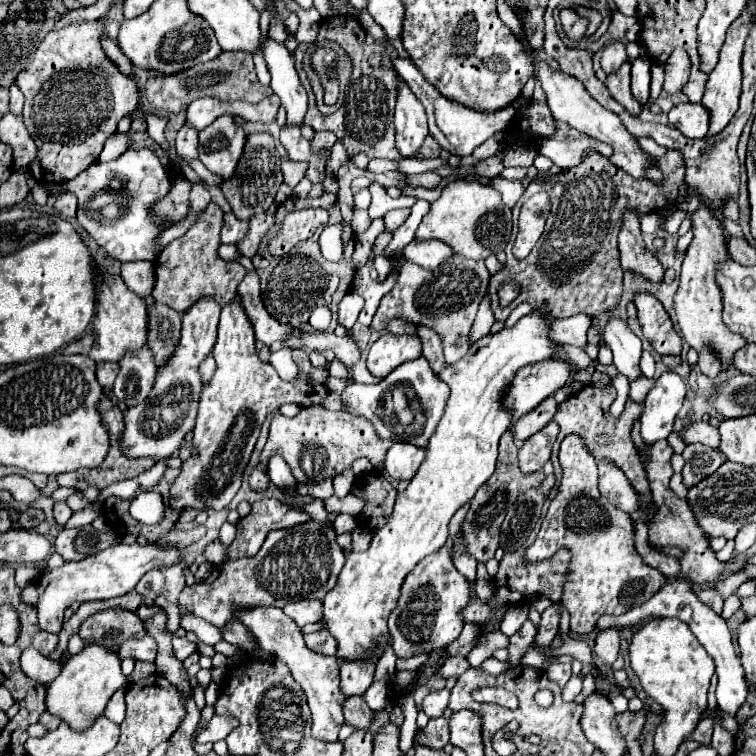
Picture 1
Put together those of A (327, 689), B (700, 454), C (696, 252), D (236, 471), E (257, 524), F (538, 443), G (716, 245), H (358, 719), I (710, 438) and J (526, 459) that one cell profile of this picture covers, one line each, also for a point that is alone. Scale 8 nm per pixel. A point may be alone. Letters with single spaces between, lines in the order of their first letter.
A
B
C G
D
E
F J
H
I

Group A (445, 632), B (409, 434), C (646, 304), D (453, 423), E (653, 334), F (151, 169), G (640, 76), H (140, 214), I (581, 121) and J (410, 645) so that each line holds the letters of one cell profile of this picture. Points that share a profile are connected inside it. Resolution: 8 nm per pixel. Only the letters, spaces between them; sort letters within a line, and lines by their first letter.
A J
B
C E
D
F H
G
I

